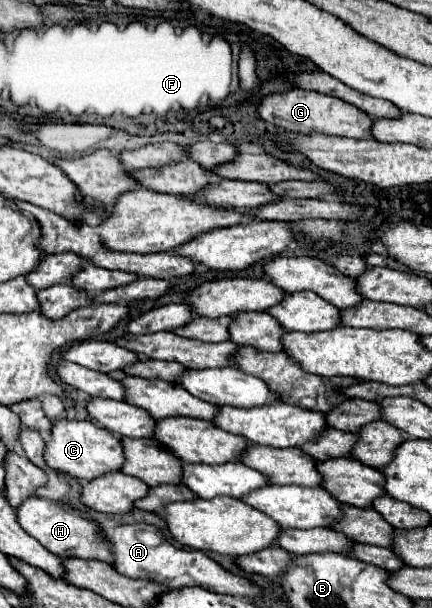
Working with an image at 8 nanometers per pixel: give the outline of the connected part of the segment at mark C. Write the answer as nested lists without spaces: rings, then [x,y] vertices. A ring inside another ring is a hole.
[[[58,419],[52,421],[52,435],[44,447],[44,461],[56,473],[66,473],[80,481],[90,481],[94,475],[102,475],[106,471],[118,471],[122,467],[122,447],[116,435],[110,431],[102,431],[102,427],[90,421],[68,421]]]

